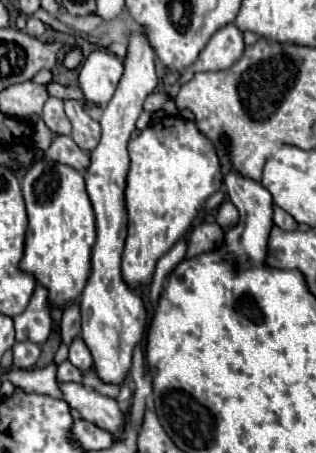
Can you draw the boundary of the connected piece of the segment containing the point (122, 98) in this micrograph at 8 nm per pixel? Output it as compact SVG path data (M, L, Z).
M142 31L130 37L128 55L124 59L124 75L120 85L110 99L110 103L102 109L100 125L102 139L98 147L90 155L90 167L86 169L86 191L94 207L96 215L96 243L92 247L92 269L88 283L80 295L80 311L82 311L82 339L88 345L96 373L106 383L122 383L132 361L132 349L142 341L146 329L146 309L140 295L122 279L120 257L126 241L126 175L130 167L130 157L126 145L130 135L136 129L136 121L142 113L142 103L158 85L156 69L154 69L154 51L148 45Z

